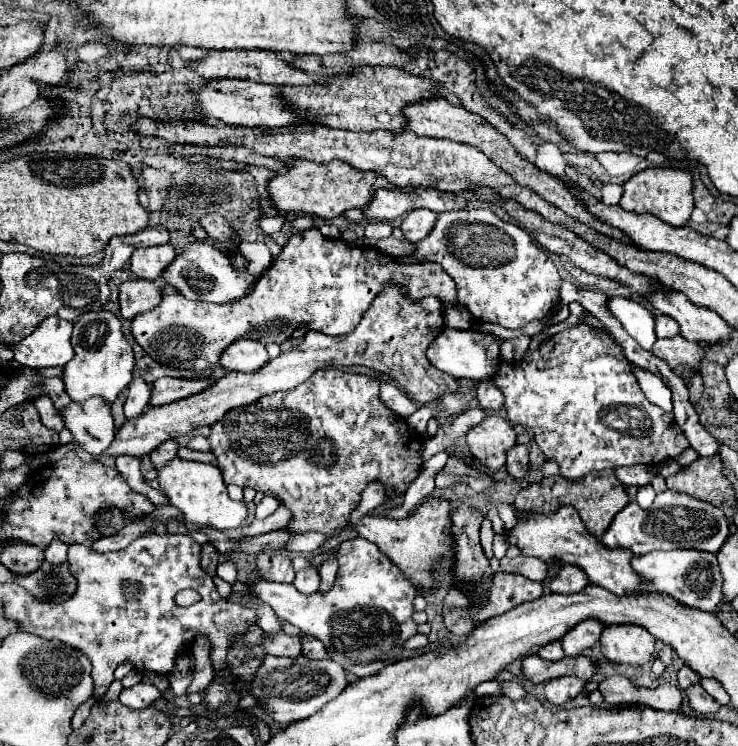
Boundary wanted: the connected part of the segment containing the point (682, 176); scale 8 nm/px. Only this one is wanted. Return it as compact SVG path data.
M649 167L633 175L625 185L625 193L619 201L625 211L637 211L637 213L651 213L659 217L661 221L673 225L673 227L683 227L687 225L691 211L693 211L693 181L691 173L685 169L669 169L669 167Z

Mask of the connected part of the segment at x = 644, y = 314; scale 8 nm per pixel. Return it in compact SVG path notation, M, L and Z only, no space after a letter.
M611 295L605 303L607 311L611 313L611 317L615 317L623 329L647 351L651 351L653 343L655 343L655 317L653 313L643 307L641 303L621 297L621 295Z

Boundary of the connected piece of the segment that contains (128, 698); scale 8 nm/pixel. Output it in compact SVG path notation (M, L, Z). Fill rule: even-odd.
M137 683L135 687L123 689L119 701L131 709L145 709L153 705L153 701L161 697L161 691L149 683Z

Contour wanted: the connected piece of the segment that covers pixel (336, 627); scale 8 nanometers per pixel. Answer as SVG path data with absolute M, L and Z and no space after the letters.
M351 539L345 541L339 547L337 553L339 561L339 573L335 579L335 585L329 593L313 593L313 595L303 595L299 593L293 585L287 583L273 583L267 579L257 579L251 587L253 595L259 597L263 603L267 603L275 615L295 627L299 627L305 635L313 635L319 641L323 641L329 657L337 661L349 675L353 677L369 677L379 673L383 667L399 661L399 655L403 651L403 645L409 637L417 633L417 623L413 621L413 599L415 599L415 589L407 583L407 579L389 563L389 557L379 551L377 545L369 543L367 539Z

